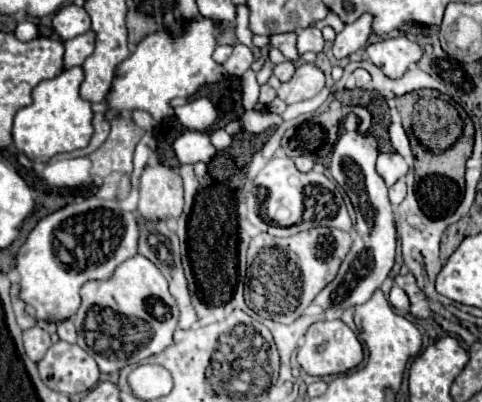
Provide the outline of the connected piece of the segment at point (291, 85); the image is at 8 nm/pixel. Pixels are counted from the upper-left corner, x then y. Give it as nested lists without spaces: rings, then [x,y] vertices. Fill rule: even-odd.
[[[302,64],[296,68],[290,82],[277,89],[277,96],[286,104],[314,98],[324,88],[324,72],[316,64]]]

